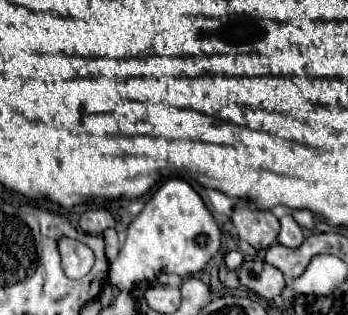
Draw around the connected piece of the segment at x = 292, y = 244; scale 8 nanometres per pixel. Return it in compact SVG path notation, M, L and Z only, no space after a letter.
M286 214L280 218L280 224L282 224L282 228L278 234L278 242L288 248L298 248L304 242L304 232L298 226L298 222L290 214Z

